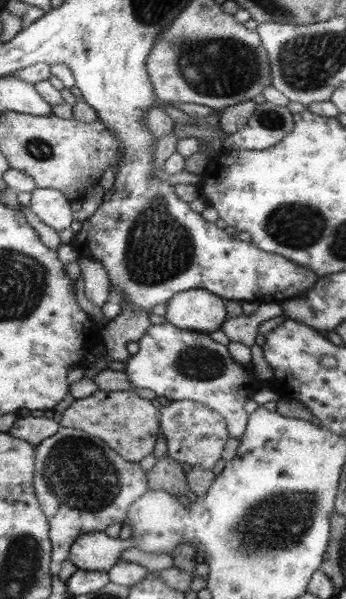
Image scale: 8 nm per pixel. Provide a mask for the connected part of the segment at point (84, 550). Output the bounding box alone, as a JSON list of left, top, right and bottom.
[67,532,131,572]

